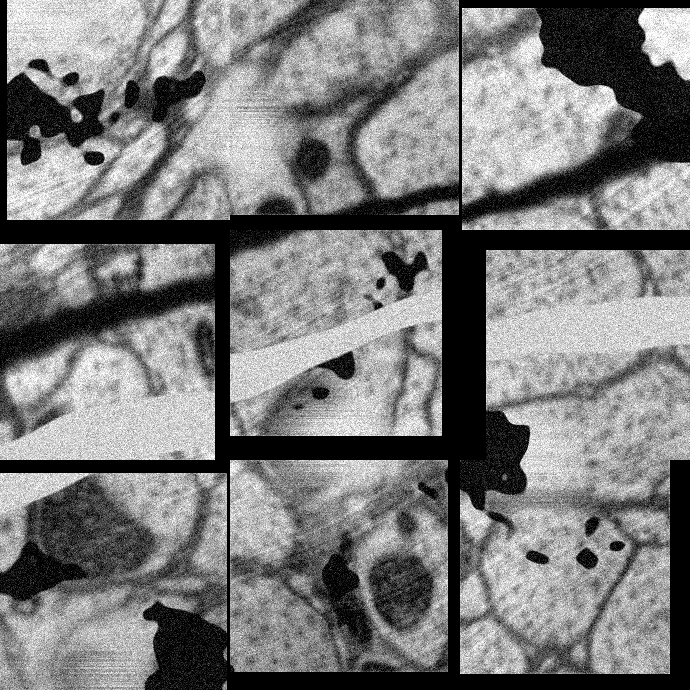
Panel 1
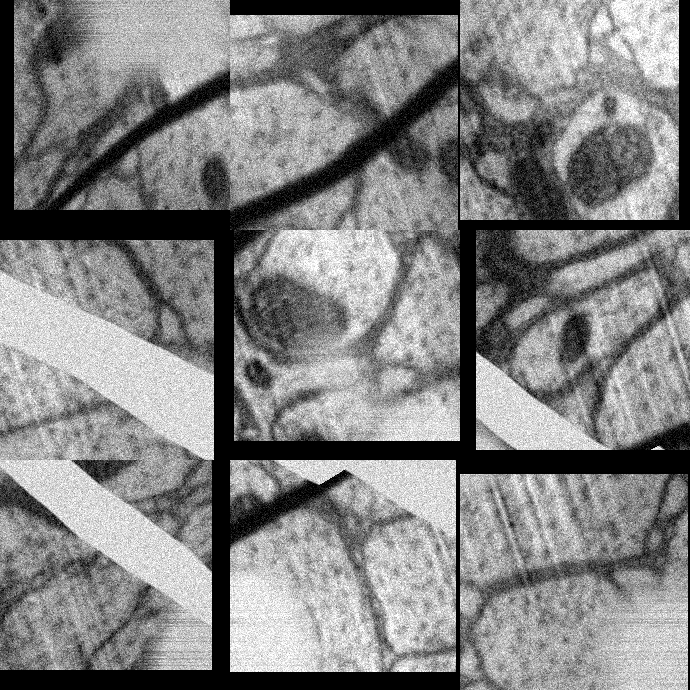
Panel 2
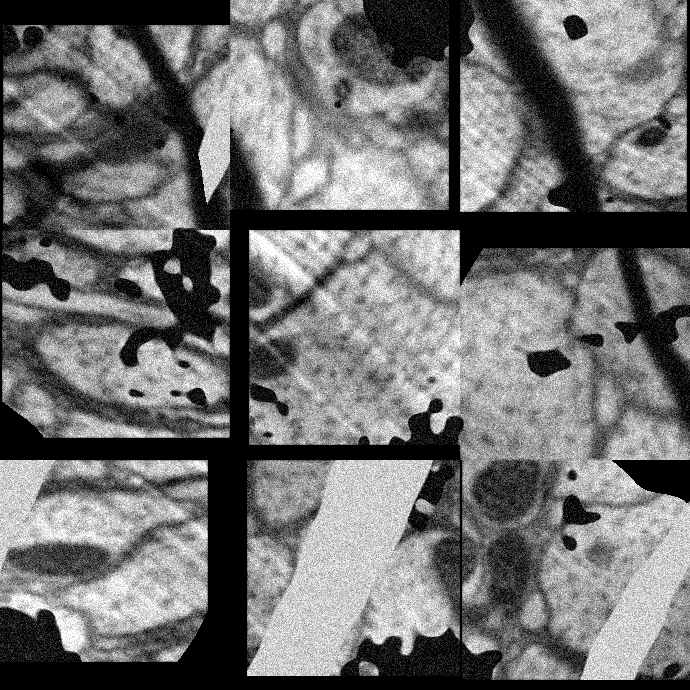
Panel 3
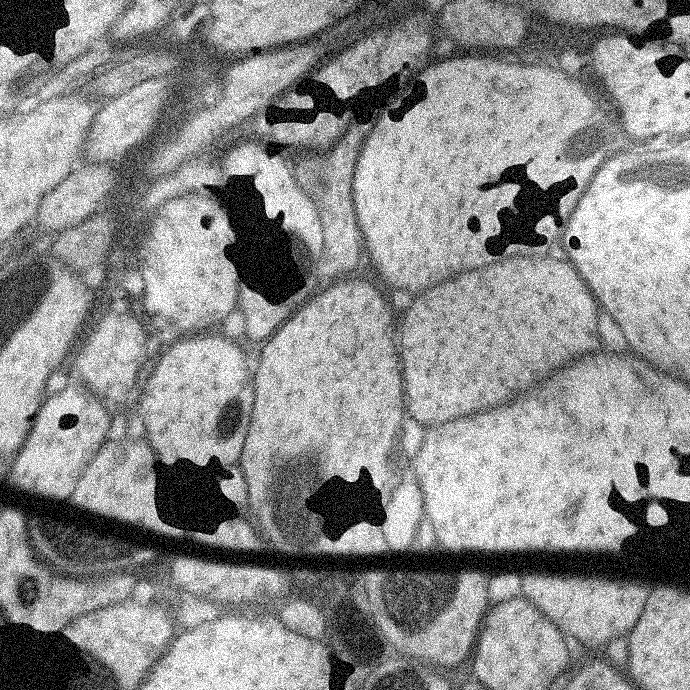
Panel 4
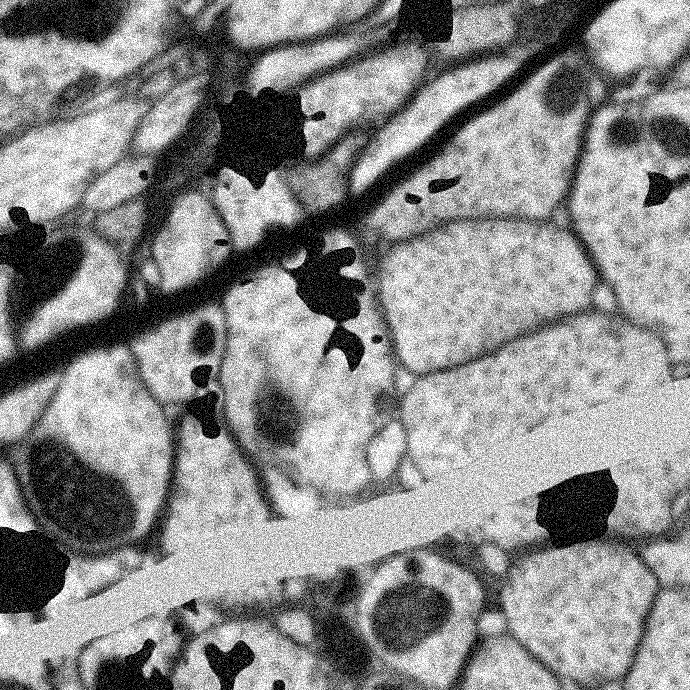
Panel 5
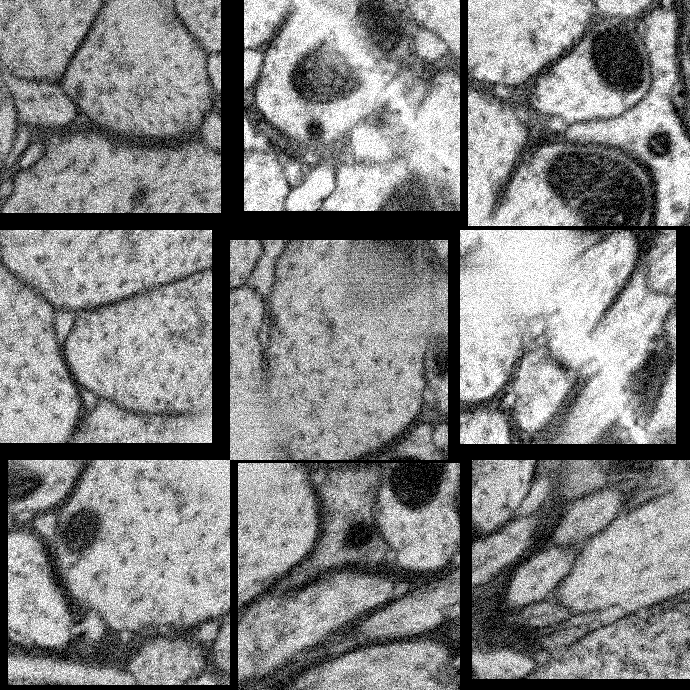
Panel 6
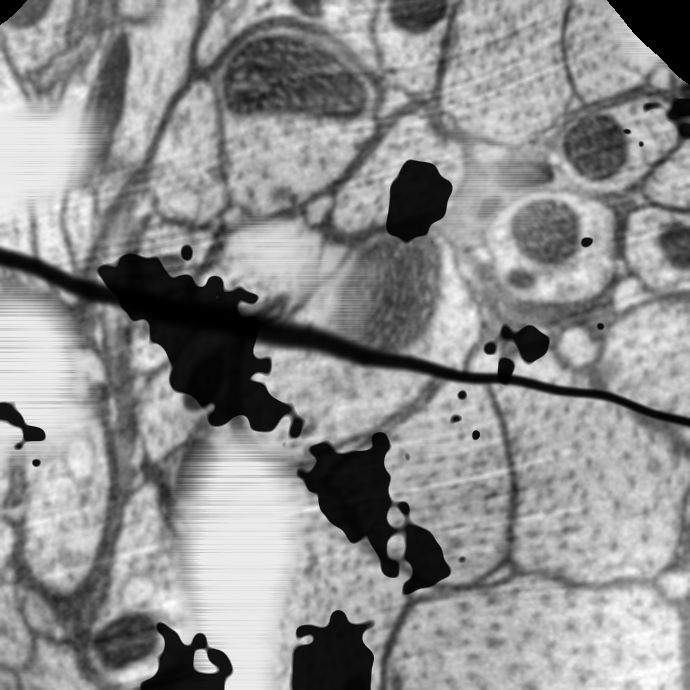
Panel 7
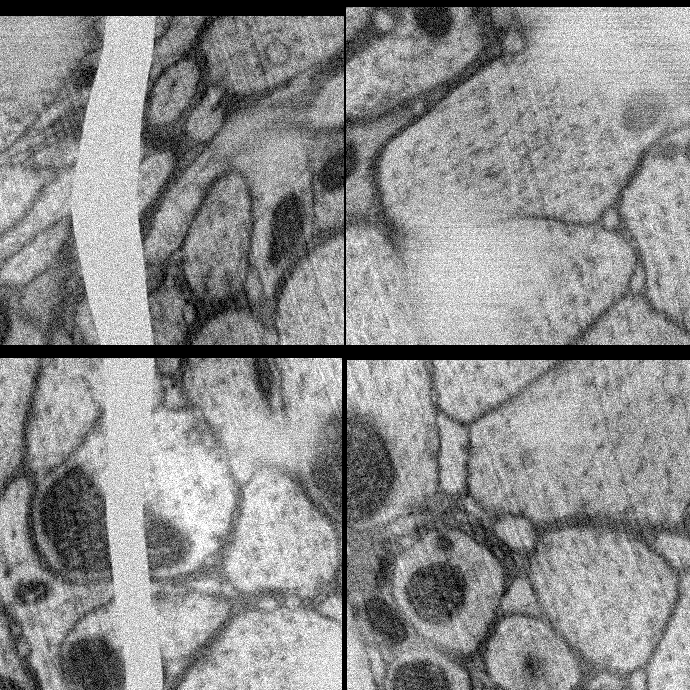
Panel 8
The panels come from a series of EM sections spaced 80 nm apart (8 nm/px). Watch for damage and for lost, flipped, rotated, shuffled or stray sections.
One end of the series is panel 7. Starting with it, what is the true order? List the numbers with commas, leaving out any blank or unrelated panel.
7, 8, 1, 6, 4, 5, 3, 2

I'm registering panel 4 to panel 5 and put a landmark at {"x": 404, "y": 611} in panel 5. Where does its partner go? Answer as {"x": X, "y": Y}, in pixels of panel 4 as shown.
{"x": 412, "y": 593}

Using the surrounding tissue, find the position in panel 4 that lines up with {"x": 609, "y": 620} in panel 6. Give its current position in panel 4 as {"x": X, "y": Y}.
{"x": 23, "y": 104}

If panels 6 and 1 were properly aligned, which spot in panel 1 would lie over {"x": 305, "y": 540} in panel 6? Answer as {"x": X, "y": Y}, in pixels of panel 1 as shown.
{"x": 357, "y": 152}

